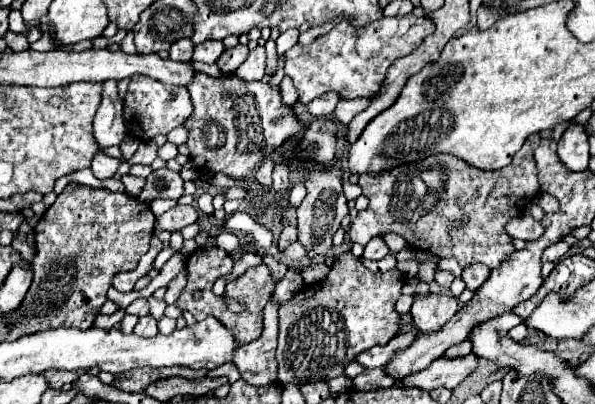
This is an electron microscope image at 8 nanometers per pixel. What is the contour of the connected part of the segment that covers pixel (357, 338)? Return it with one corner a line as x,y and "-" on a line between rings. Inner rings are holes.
350,251
338,255
326,279
304,285
278,311
278,383
304,385
310,381
330,381
342,375
358,353
374,345
386,345
398,333
394,305
402,295
402,285
404,275
398,269
372,273

